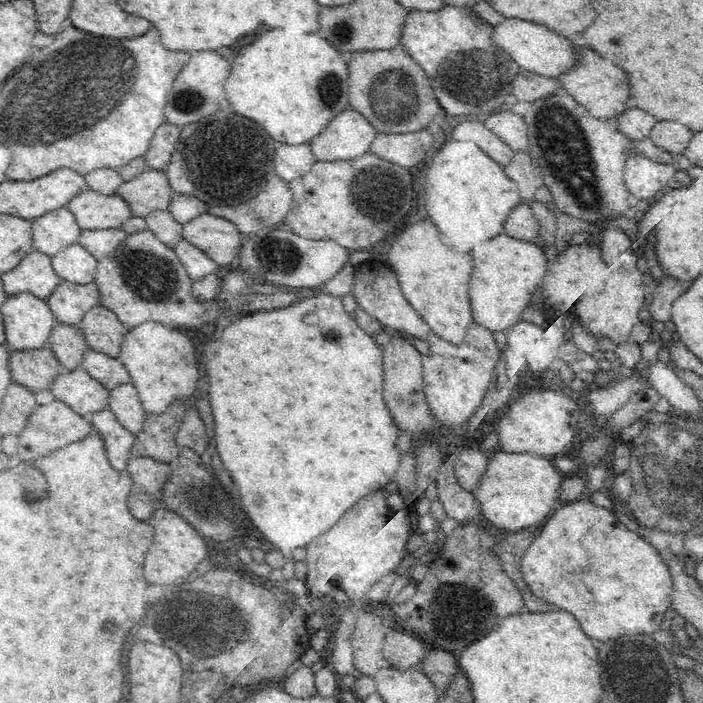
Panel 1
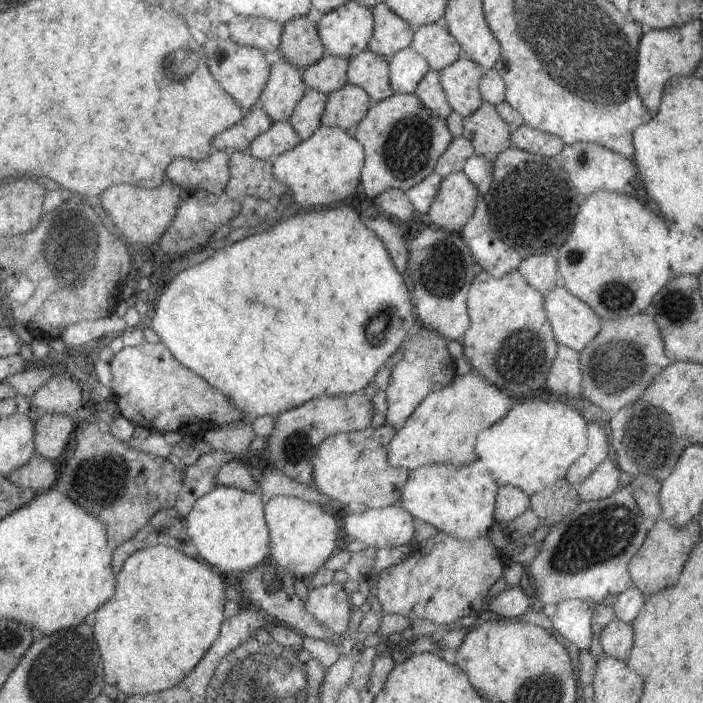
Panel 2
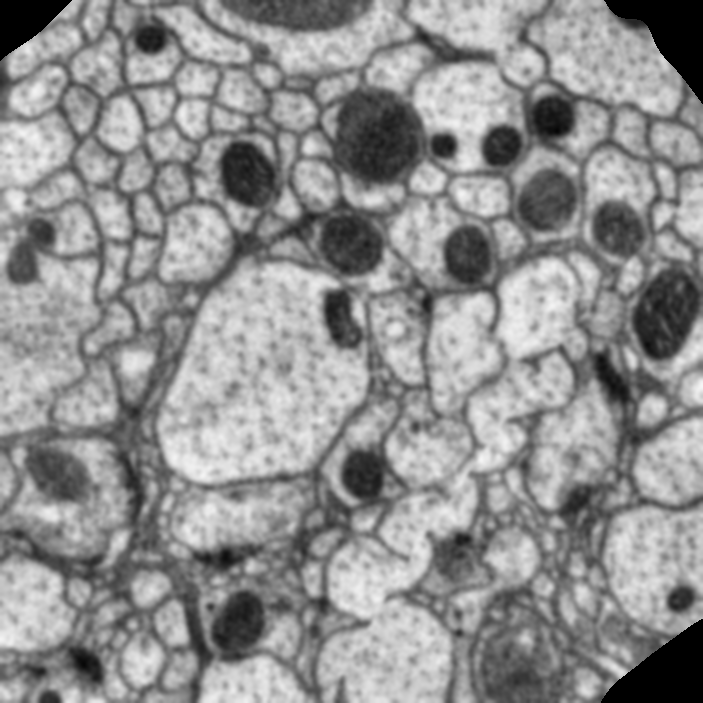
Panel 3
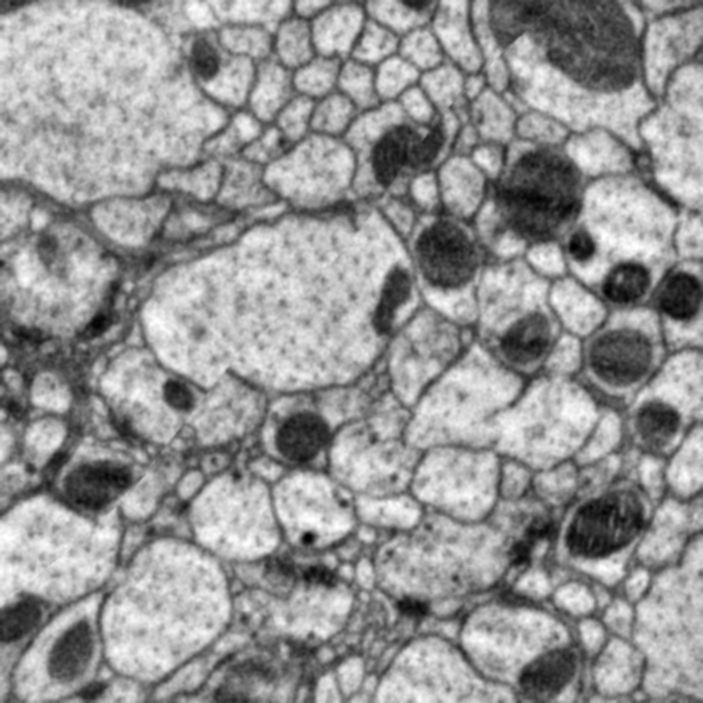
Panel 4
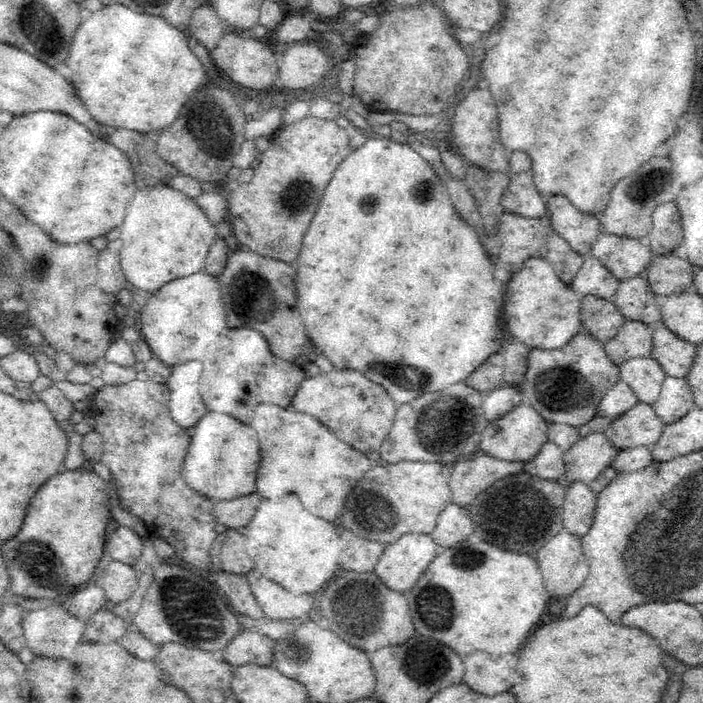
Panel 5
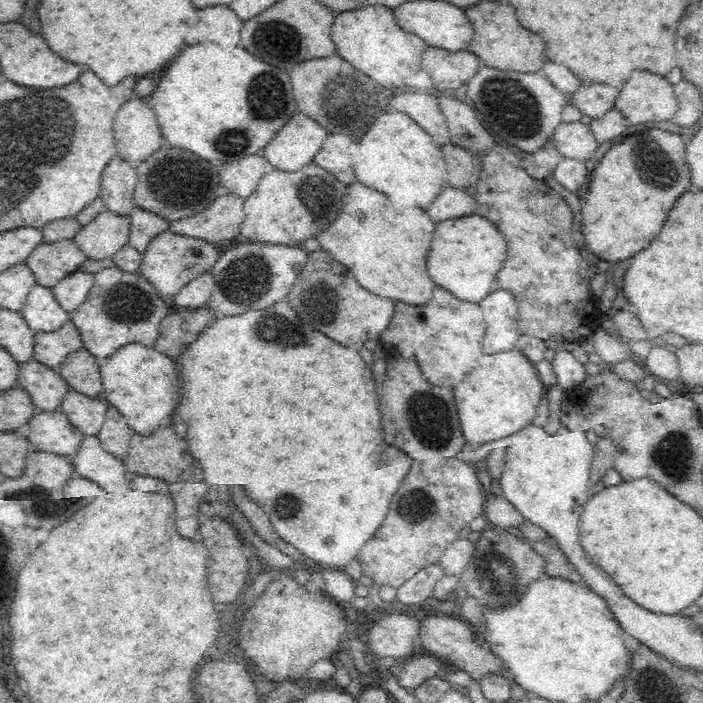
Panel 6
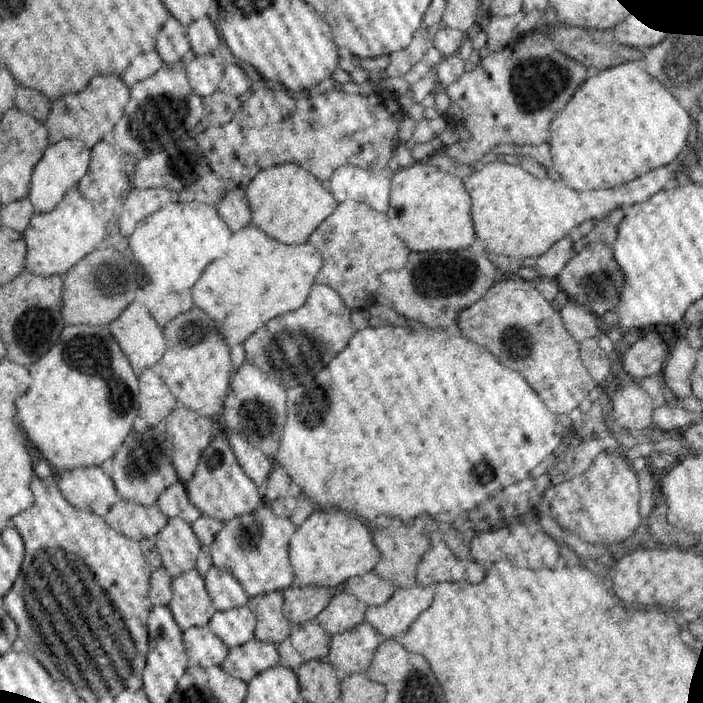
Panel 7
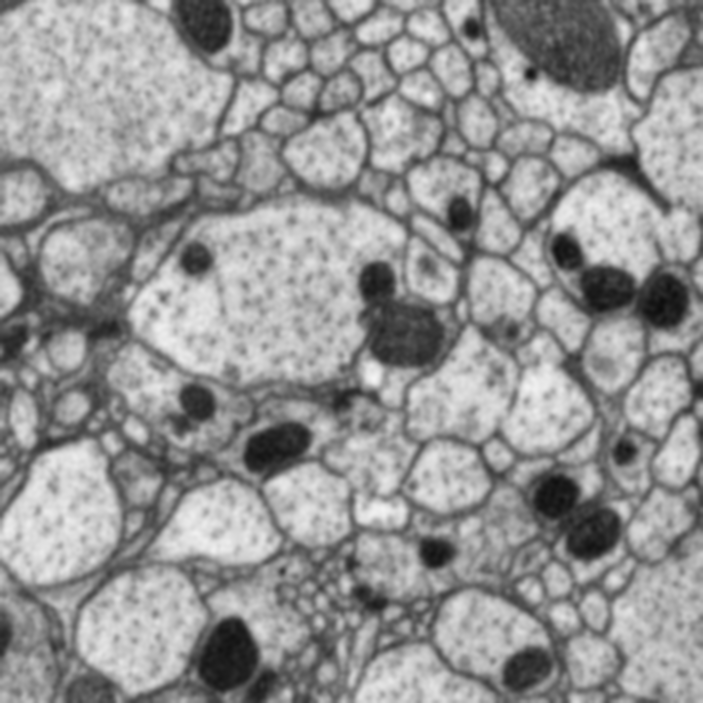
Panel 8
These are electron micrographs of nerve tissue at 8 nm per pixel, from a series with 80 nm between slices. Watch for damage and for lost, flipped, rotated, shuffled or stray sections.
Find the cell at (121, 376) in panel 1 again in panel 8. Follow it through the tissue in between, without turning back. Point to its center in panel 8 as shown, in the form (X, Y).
(301, 93)

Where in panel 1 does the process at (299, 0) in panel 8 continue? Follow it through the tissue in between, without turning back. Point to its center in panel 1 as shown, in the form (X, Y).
(35, 371)

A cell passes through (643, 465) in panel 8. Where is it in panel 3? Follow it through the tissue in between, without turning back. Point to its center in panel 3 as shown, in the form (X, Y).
(670, 246)

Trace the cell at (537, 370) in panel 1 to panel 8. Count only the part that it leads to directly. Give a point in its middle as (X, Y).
(393, 513)

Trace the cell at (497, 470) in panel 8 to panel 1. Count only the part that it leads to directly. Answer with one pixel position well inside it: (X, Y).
(521, 225)

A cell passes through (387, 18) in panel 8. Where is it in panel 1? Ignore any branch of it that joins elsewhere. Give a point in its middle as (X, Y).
(35, 276)

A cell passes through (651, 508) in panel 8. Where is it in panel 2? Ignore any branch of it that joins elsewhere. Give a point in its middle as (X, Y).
(657, 565)

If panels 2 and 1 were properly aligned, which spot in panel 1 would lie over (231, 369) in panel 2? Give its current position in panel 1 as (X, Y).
(343, 482)

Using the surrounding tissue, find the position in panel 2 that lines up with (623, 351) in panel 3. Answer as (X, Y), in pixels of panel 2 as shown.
(538, 536)

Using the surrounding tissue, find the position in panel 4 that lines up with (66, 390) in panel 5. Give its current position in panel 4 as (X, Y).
(374, 628)

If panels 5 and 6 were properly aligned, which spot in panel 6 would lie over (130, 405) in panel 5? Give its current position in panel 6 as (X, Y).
(559, 315)

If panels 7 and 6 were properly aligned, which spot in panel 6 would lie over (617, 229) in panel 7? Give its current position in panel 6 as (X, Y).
(555, 574)

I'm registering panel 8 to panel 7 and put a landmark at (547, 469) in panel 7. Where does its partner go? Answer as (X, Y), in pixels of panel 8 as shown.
(134, 281)

